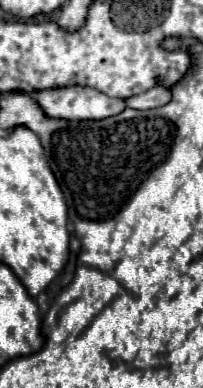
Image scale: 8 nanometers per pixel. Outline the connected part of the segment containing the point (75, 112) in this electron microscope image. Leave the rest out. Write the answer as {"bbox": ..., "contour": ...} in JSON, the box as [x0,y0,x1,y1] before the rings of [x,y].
{"bbox":[30,87,124,119],"contour":[[[56,87],[30,93],[40,101],[40,107],[48,117],[64,117],[64,119],[104,119],[124,111],[124,101],[116,97],[108,97],[102,91],[92,87]]]}

